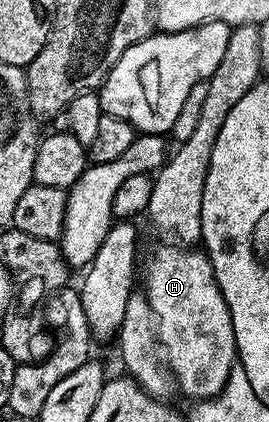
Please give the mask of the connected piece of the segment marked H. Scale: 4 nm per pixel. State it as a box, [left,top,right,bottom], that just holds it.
[143,242,238,401]

